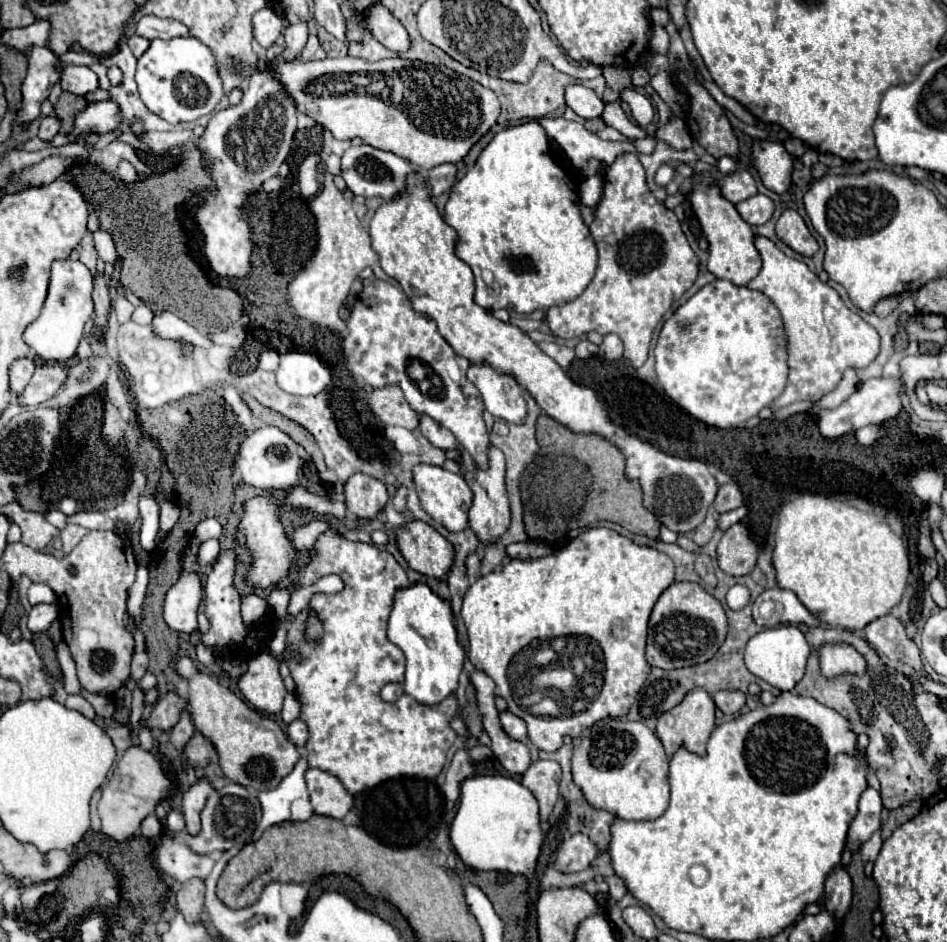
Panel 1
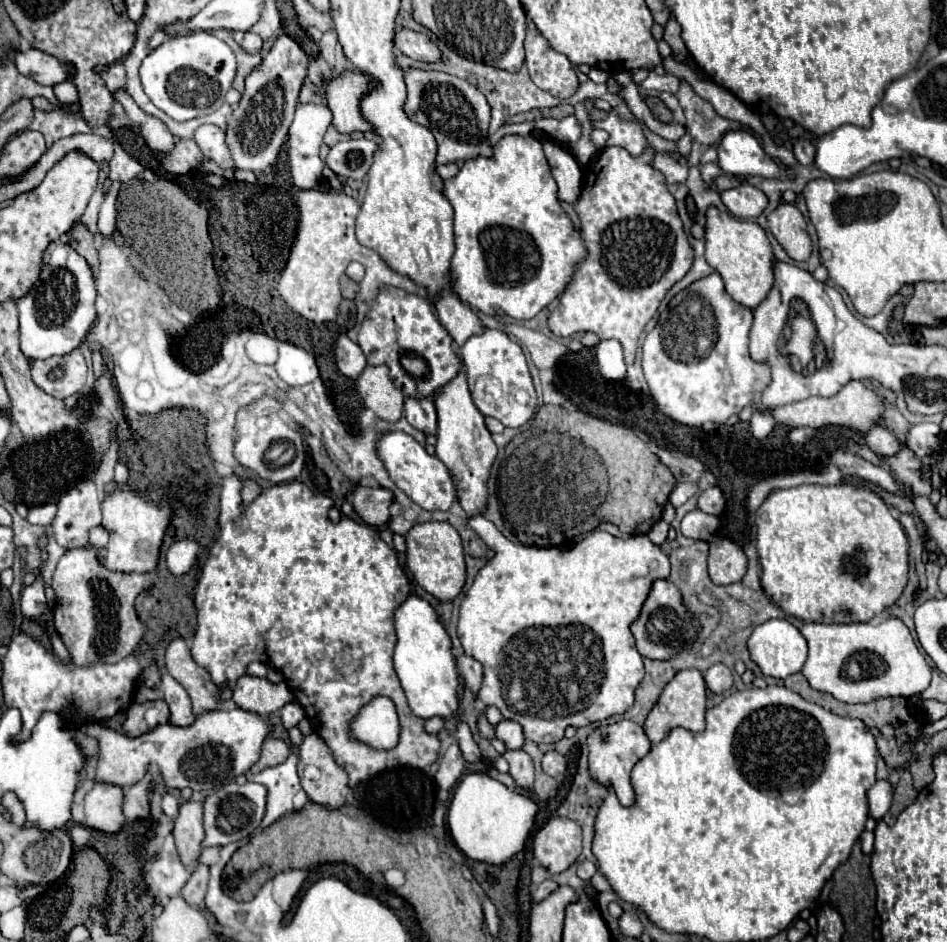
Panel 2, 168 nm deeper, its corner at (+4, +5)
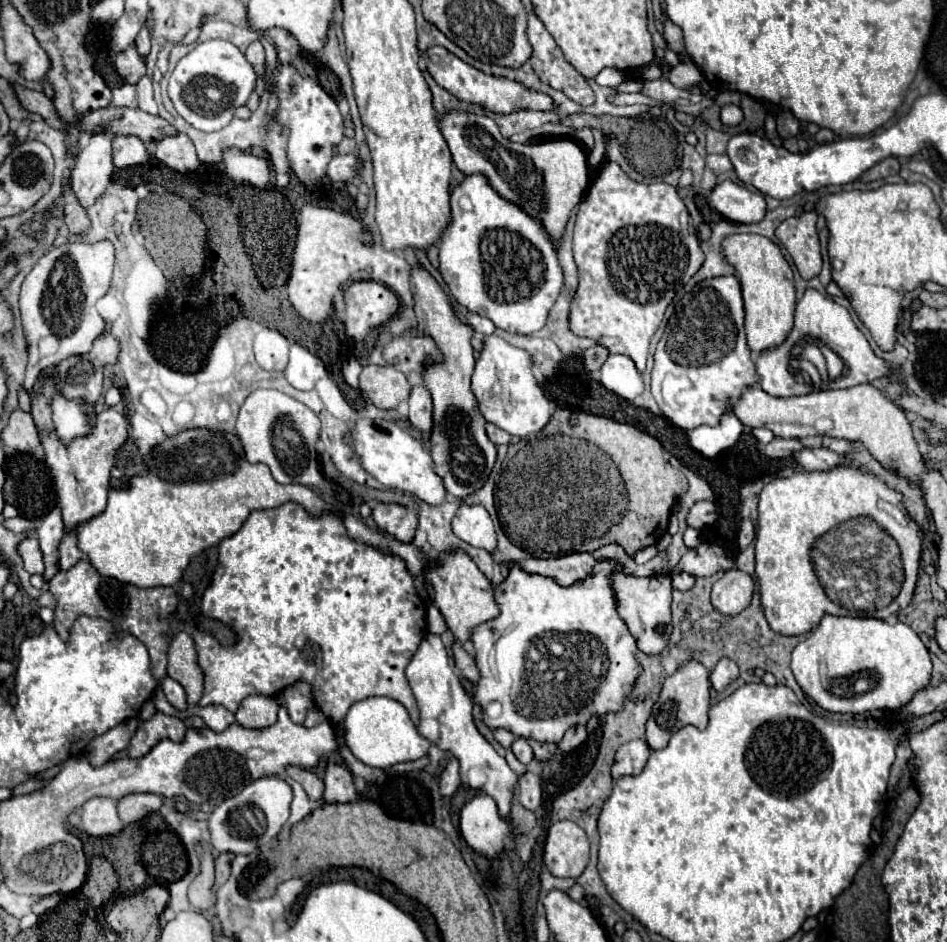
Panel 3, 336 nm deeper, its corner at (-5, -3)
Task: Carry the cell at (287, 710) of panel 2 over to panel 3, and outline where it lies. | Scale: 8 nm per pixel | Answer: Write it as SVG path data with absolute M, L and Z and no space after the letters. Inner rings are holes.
M299 680L291 686L287 686L279 696L277 696L277 704L279 706L285 706L291 720L295 724L303 724L305 716L307 716L307 710L311 710L315 706L315 700L313 700L313 688L311 684Z

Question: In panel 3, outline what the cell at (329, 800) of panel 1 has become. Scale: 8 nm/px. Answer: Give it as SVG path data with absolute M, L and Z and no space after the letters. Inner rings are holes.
M329 764L325 770L323 782L325 782L325 792L323 792L325 802L355 802L357 800L353 776L347 768L339 764Z

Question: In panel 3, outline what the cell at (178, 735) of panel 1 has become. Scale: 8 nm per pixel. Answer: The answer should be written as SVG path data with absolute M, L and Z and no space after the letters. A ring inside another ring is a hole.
M165 676L161 680L161 690L165 692L165 698L173 708L177 708L177 710L185 710L187 708L187 694L185 694L185 690L183 690L183 686L179 682L175 682L173 678Z

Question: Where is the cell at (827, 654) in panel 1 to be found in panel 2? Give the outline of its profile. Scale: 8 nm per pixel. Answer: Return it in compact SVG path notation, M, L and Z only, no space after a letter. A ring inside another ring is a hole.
M886 618L884 622L872 626L868 622L852 622L852 624L804 624L800 630L808 642L808 660L802 668L802 674L808 678L810 686L832 694L836 700L858 704L870 702L882 696L918 696L930 686L930 672L926 658L918 650L910 630L898 618Z

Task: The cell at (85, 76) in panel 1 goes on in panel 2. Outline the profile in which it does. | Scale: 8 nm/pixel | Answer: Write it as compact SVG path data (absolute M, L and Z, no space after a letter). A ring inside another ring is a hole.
M30 48L28 54L14 54L14 62L20 74L36 80L44 86L56 86L74 76L74 66L68 62L60 62L56 56Z

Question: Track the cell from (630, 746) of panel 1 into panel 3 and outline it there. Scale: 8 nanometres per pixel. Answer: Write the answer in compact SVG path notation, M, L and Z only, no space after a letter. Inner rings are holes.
M631 740L623 744L615 754L615 762L611 768L613 778L621 778L625 774L639 774L639 770L643 770L643 766L647 764L649 754L651 750L645 740Z

